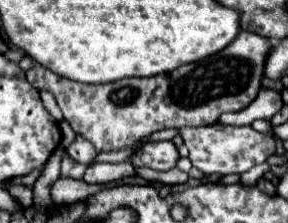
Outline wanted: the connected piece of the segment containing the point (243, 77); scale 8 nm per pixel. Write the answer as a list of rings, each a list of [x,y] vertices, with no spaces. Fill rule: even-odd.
[[[240,32],[222,52],[200,62],[182,64],[174,72],[150,78],[122,78],[108,84],[82,84],[34,64],[26,78],[38,90],[54,94],[64,118],[76,134],[92,142],[96,152],[114,152],[136,146],[150,134],[166,128],[188,128],[216,124],[220,114],[244,110],[260,92],[264,58],[270,40],[252,32]]]

